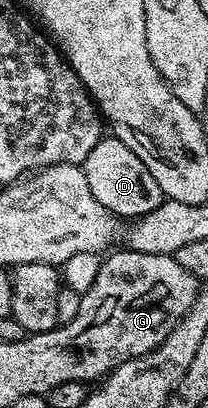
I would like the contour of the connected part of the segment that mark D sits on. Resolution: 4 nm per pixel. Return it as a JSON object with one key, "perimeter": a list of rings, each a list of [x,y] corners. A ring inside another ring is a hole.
{"perimeter":[[[107,135],[100,139],[81,166],[93,197],[96,197],[101,205],[105,205],[111,214],[118,218],[136,219],[148,215],[165,201],[163,191],[144,162],[115,136]]]}

